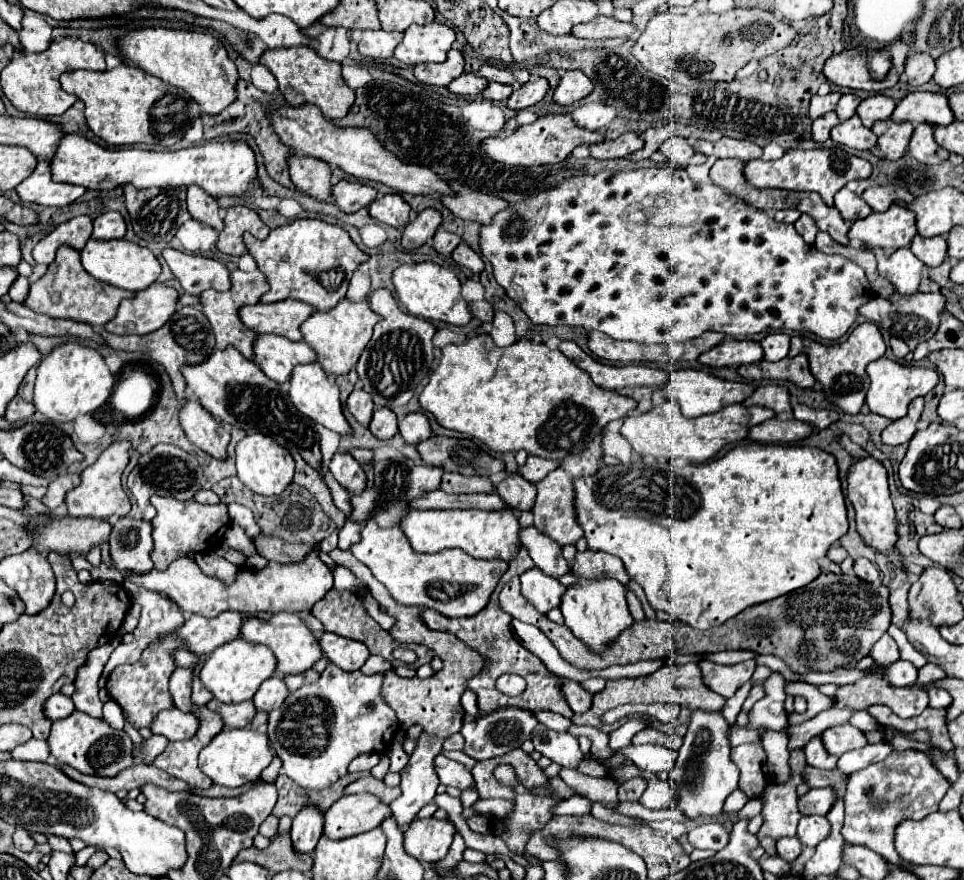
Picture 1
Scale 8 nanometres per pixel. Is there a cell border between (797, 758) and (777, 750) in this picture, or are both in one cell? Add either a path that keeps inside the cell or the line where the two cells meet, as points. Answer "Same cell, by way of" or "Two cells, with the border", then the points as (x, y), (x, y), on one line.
Two cells, with the border (771, 780), (775, 781), (776, 783), (785, 783), (790, 780), (790, 777), (792, 777), (792, 770), (789, 766), (790, 751)

